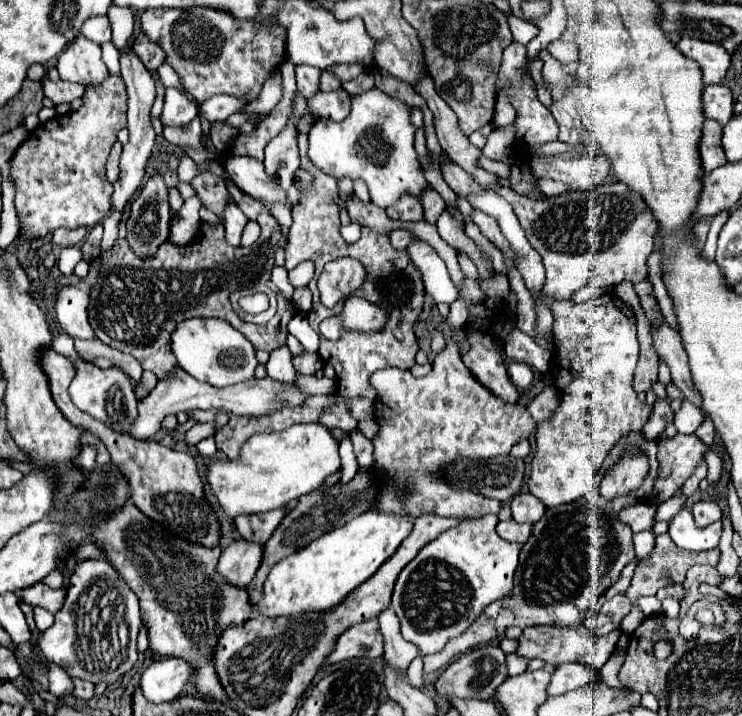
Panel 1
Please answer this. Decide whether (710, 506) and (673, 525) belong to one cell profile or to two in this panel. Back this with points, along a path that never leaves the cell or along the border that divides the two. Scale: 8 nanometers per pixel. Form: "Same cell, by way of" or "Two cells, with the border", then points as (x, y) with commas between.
Two cells, with the border (691, 509), (691, 513), (693, 514), (695, 523), (699, 527), (705, 528), (710, 524), (715, 524), (716, 522), (720, 521)

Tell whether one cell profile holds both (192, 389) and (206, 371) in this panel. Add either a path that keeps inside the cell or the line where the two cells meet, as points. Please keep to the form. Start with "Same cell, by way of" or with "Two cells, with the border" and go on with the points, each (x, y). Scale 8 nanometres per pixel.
Two cells, with the border (177, 365), (190, 374), (190, 376), (196, 378), (196, 380), (217, 386), (218, 388), (245, 382)

